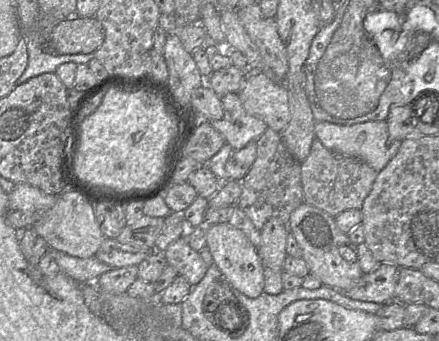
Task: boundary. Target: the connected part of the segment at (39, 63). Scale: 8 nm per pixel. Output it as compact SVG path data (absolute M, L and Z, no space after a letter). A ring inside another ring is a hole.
M32 29L25 33L28 47L28 64L20 78L16 81L16 86L21 85L32 77L44 73L55 73L57 68L68 62L76 65L88 64L92 59L96 59L94 53L81 55L55 55L47 51L47 33L44 49L41 47L41 31Z

